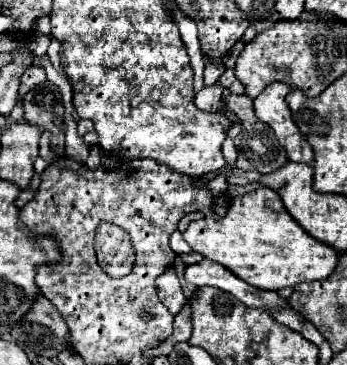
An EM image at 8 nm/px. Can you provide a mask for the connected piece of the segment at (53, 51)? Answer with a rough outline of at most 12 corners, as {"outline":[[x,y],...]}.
{"outline":[[55,38],[47,50],[47,55],[53,67],[60,73],[65,74],[60,63],[59,51],[61,43]]}

